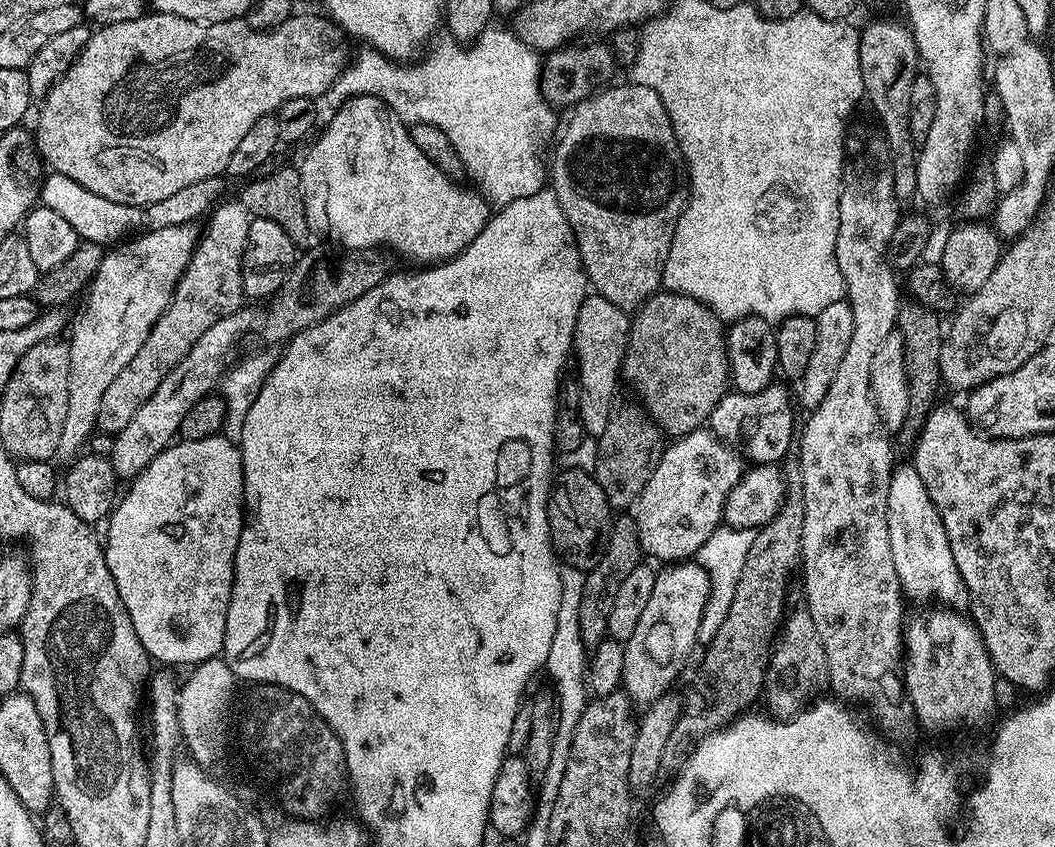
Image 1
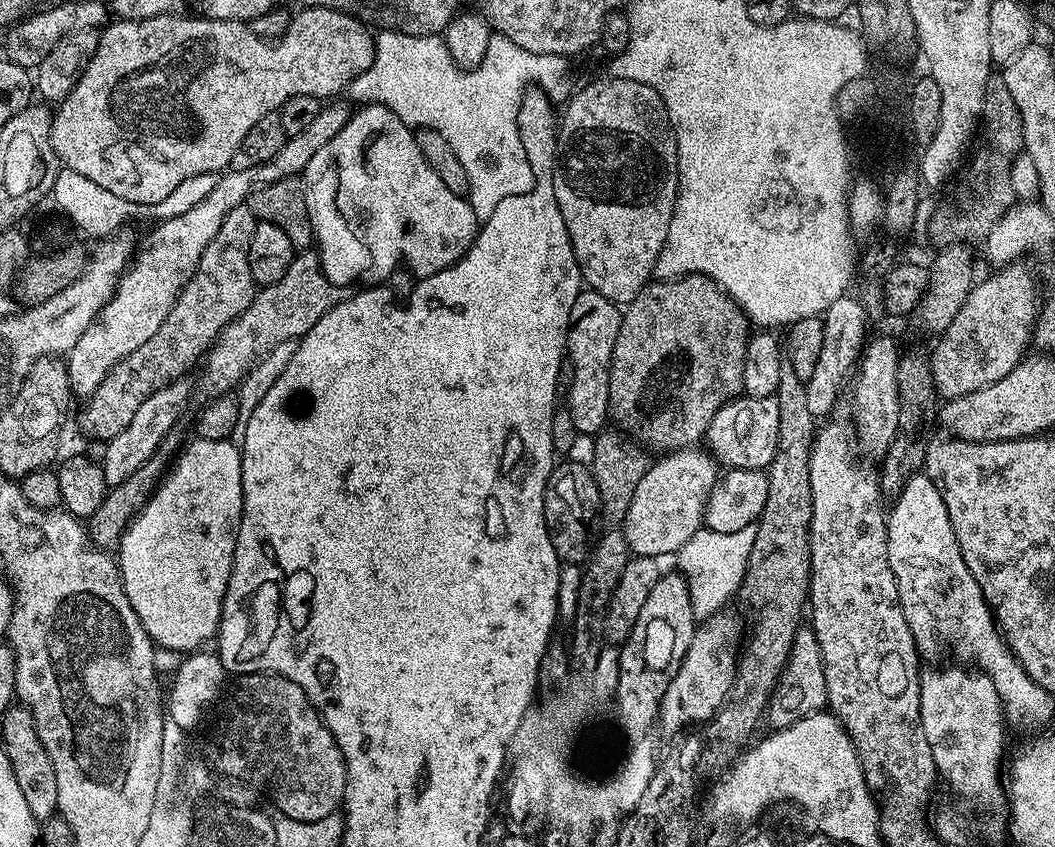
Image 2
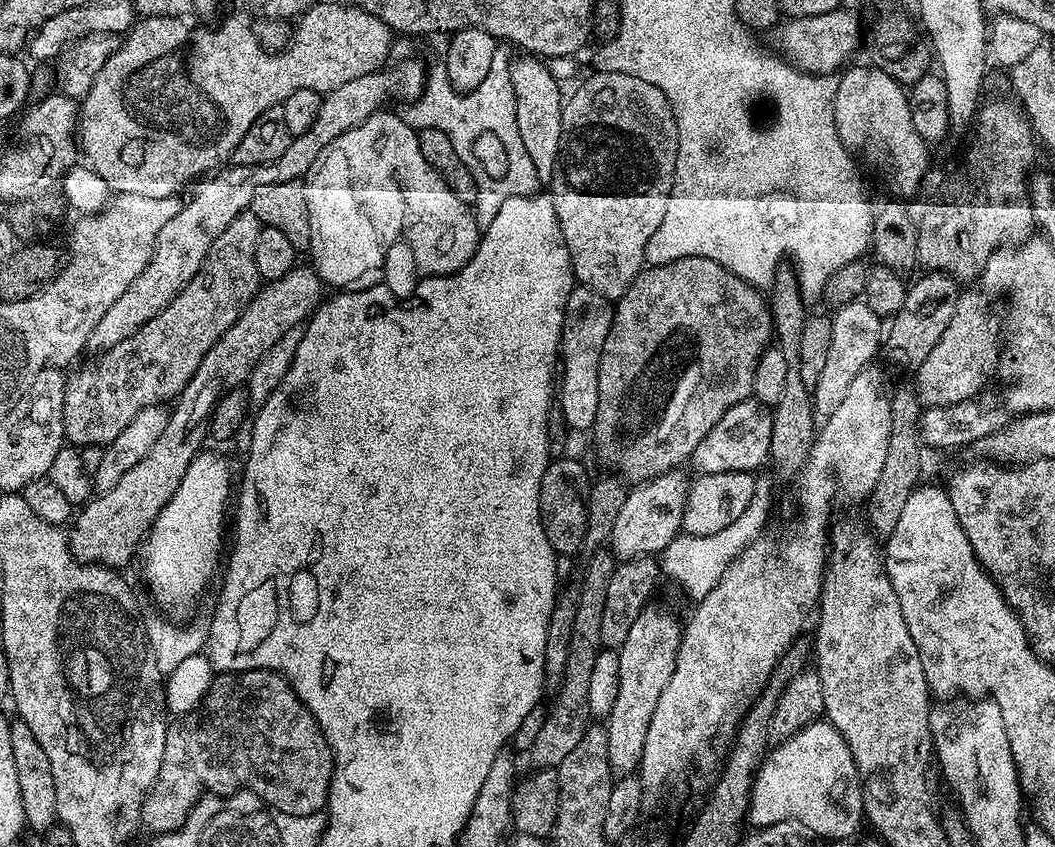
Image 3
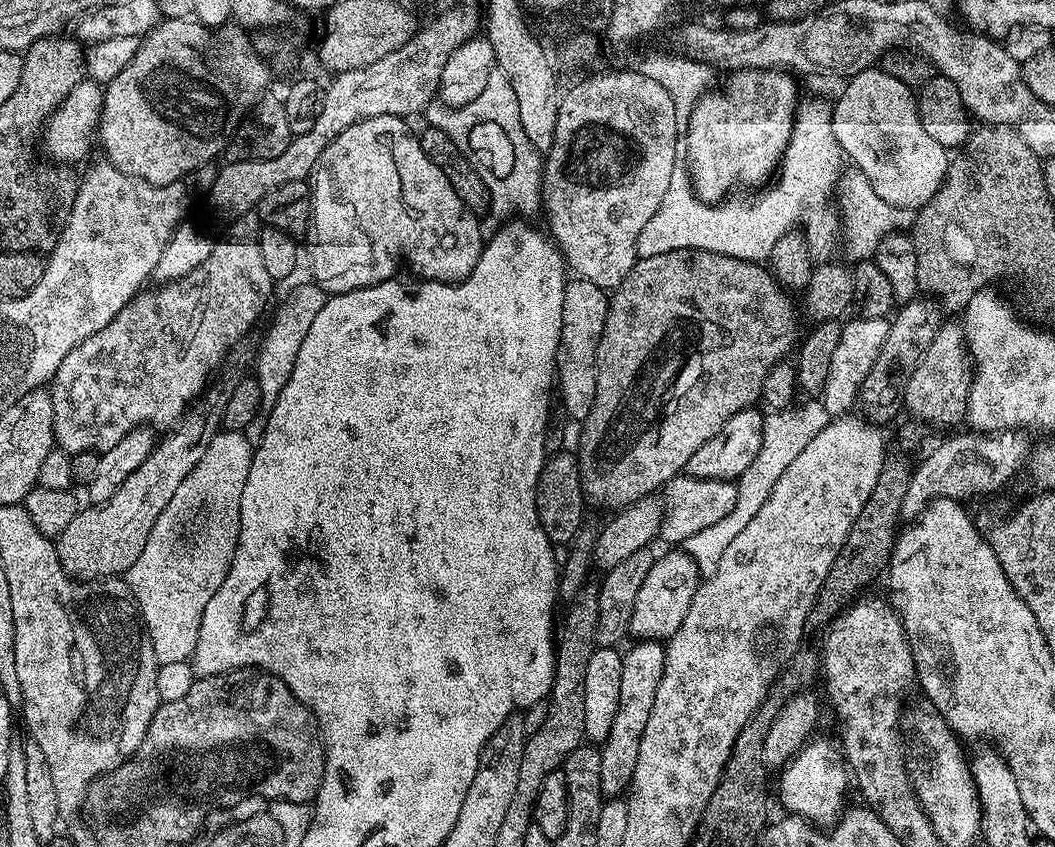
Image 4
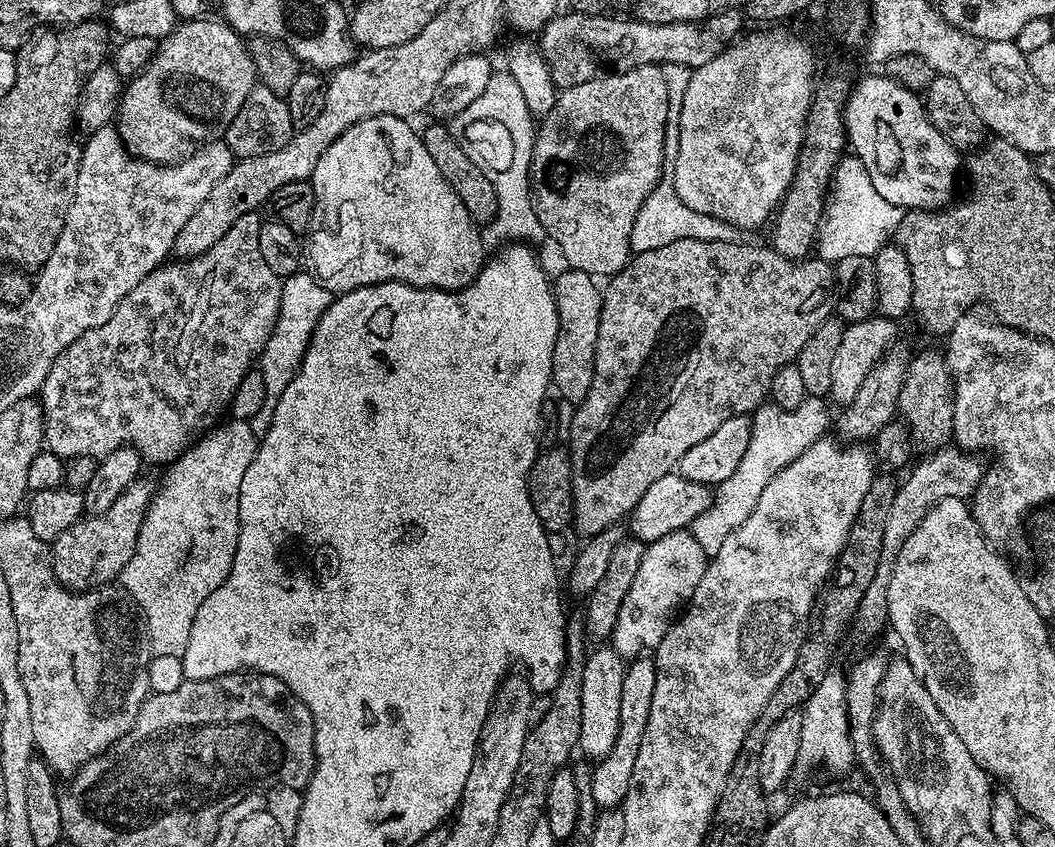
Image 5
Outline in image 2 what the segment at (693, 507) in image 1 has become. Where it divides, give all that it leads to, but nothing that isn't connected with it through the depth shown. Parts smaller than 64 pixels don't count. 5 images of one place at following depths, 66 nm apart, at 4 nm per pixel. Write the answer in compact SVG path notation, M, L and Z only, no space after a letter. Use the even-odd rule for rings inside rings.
M703 447L679 448L649 463L622 521L622 531L632 556L671 557L704 524L704 507L718 479L718 464Z

